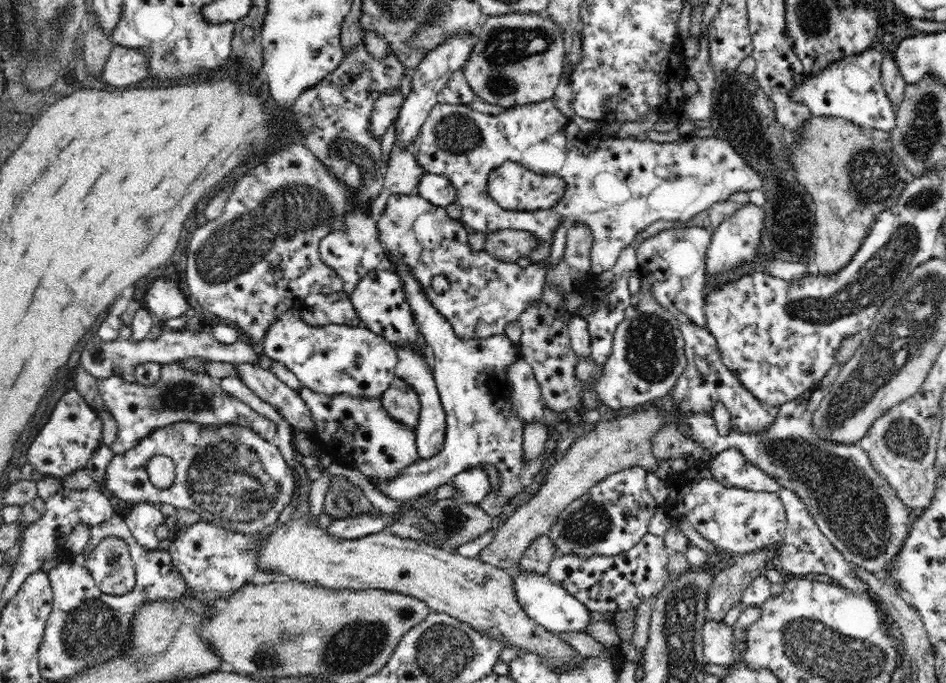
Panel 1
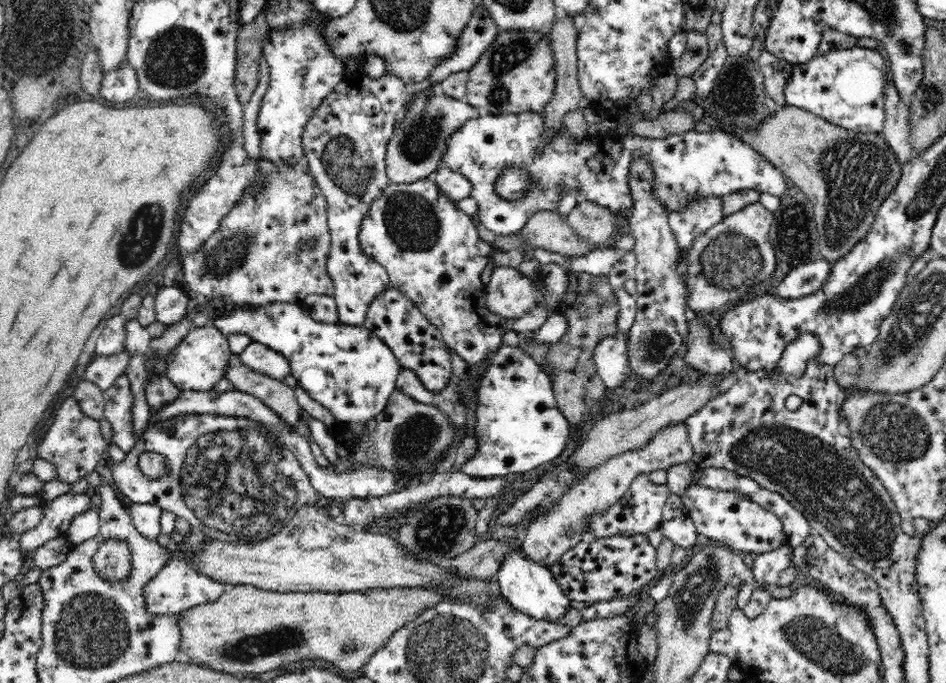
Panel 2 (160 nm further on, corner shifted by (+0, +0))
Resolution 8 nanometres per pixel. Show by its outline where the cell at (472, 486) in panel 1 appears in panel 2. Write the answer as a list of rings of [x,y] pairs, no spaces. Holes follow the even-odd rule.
[[[502,344],[491,358],[488,372],[484,373],[480,386],[478,404],[481,434],[479,436],[483,436],[483,440],[479,443],[476,454],[462,465],[461,472],[480,481],[490,480],[500,476],[524,474],[561,456],[569,440],[569,423],[557,408],[548,373],[544,372],[544,369],[526,354],[524,349]]]

